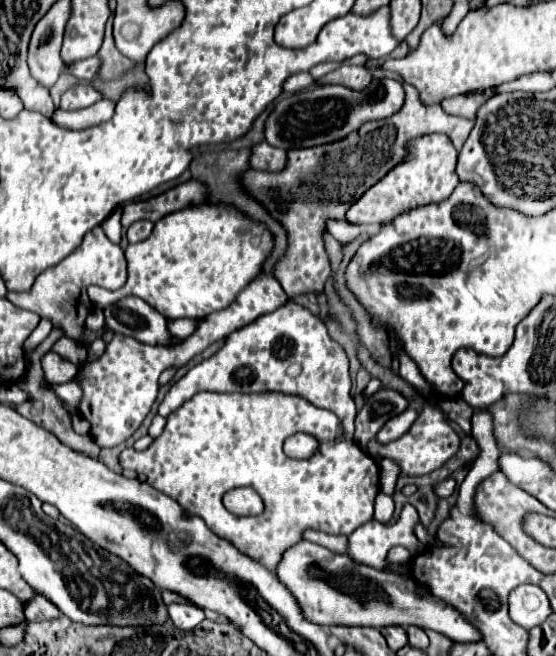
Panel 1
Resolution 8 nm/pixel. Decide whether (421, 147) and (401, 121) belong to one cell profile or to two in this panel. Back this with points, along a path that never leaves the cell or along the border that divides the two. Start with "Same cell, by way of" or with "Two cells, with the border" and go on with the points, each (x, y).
Two cells, with the border (390, 172), (396, 169), (398, 164), (404, 163), (404, 160), (407, 160), (409, 143), (416, 138), (442, 133), (451, 139), (453, 145), (458, 147)

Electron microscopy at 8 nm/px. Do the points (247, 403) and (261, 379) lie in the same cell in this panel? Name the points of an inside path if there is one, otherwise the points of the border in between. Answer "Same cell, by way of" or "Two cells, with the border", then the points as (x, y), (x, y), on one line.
Two cells, with the border (193, 398), (196, 394), (205, 391), (244, 394), (269, 392), (299, 396), (299, 399), (307, 400), (310, 404)

